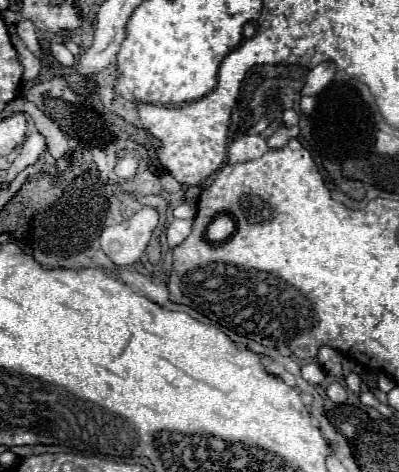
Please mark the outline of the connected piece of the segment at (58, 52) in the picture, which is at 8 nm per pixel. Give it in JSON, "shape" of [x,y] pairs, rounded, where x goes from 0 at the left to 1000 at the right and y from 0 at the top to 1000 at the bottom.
{"shape":[[[130,91],[130,95],[125,95],[125,108],[130,108],[135,125],[150,129],[160,142],[180,142],[185,121],[180,121],[180,112],[175,112],[155,91]]]}

